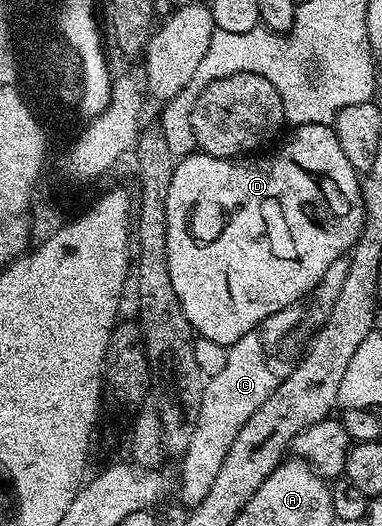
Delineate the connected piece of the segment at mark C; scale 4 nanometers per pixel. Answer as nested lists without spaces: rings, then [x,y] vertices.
[[[300,307],[284,308],[271,314],[266,320],[252,328],[243,338],[228,345],[226,361],[223,370],[214,377],[206,379],[201,389],[201,405],[198,418],[194,421],[194,432],[191,434],[190,445],[184,456],[180,457],[181,464],[181,500],[186,509],[191,510],[203,498],[207,498],[215,477],[219,475],[219,466],[223,466],[223,458],[227,458],[227,450],[231,442],[235,442],[235,434],[271,398],[277,388],[279,375],[273,367],[277,360],[273,355],[277,347],[285,340],[285,335],[292,328],[301,324]]]

